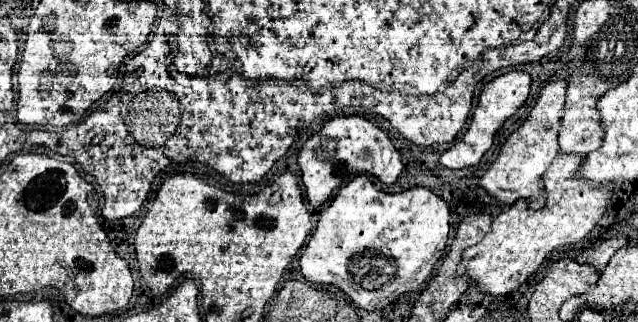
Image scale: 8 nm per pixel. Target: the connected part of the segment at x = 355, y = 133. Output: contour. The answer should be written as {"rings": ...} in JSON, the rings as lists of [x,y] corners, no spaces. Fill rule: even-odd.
{"rings":[[[336,117],[330,119],[318,133],[314,133],[298,151],[298,167],[302,171],[302,185],[308,203],[316,209],[324,205],[330,195],[356,175],[374,175],[386,185],[396,183],[402,173],[402,161],[384,131],[364,117]]]}

